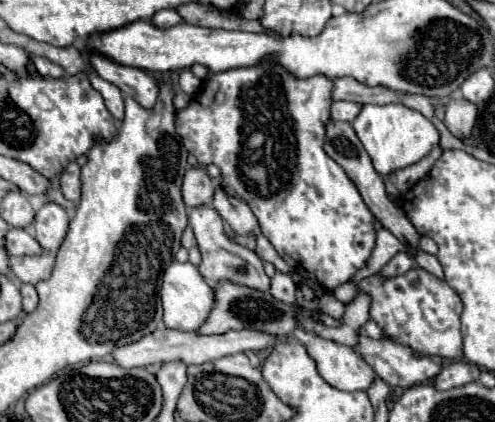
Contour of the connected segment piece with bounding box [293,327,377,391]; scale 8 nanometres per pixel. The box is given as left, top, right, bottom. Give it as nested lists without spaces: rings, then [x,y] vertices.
[[[299,327],[293,335],[303,339],[303,345],[315,359],[321,377],[331,387],[341,391],[367,391],[375,381],[375,371],[351,347],[315,337]]]

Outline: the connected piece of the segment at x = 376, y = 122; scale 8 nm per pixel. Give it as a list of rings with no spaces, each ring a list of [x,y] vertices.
[[[401,103],[389,105],[363,105],[361,113],[353,121],[353,129],[369,153],[373,167],[379,175],[387,175],[395,169],[403,169],[425,159],[431,149],[439,143],[439,133],[429,119],[419,111],[413,111]]]

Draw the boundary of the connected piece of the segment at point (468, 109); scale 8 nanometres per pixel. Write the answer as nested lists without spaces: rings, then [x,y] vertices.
[[[451,99],[445,107],[445,127],[459,139],[471,137],[477,121],[477,107],[465,99]]]

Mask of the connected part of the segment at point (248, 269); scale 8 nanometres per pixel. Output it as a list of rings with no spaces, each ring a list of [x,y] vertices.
[[[195,207],[189,211],[189,225],[195,231],[199,251],[203,255],[203,261],[199,265],[199,273],[209,281],[209,283],[219,283],[219,281],[231,281],[243,287],[251,287],[257,291],[267,291],[269,289],[269,277],[263,271],[263,261],[257,257],[255,251],[247,249],[245,245],[233,241],[223,225],[221,215],[211,207]]]

